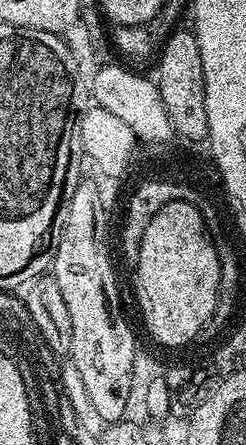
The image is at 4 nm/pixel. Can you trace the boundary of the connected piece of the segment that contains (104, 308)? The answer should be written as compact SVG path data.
M82 179L78 183L78 188L75 191L71 190L69 192L70 204L66 213L66 224L64 229L60 233L60 245L58 246L58 252L55 257L55 281L56 285L60 285L60 293L64 293L64 301L68 304L68 314L72 317L72 345L70 346L69 358L76 365L76 368L80 371L81 380L84 381L84 386L88 389L89 400L96 405L97 412L100 413L103 419L106 421L118 421L123 418L122 415L126 411L126 406L130 403L130 393L135 390L133 385L133 357L136 352L136 346L134 346L134 331L130 328L130 323L126 320L126 315L124 313L124 305L119 303L117 300L117 295L114 290L114 279L110 273L109 263L106 261L105 256L99 254L98 241L99 236L103 232L103 228L98 228L98 222L103 217L104 211L101 209L102 203L98 200L98 191L94 188L94 183L90 179Z

